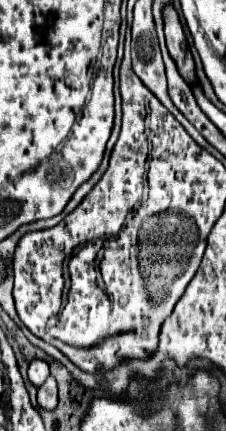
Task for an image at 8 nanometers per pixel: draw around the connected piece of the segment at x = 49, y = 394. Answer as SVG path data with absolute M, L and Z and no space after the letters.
M50 376L40 388L38 388L38 404L44 410L54 410L58 404L58 388L56 380Z

